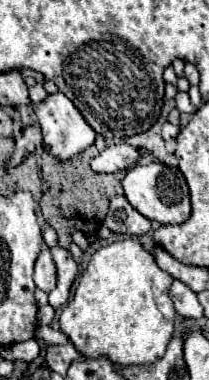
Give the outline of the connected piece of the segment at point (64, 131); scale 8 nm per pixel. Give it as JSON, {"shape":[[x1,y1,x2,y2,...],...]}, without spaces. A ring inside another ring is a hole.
{"shape":[[61,91,47,95,47,99,37,105,35,113,45,145,57,159,67,161,95,143,97,133]]}

